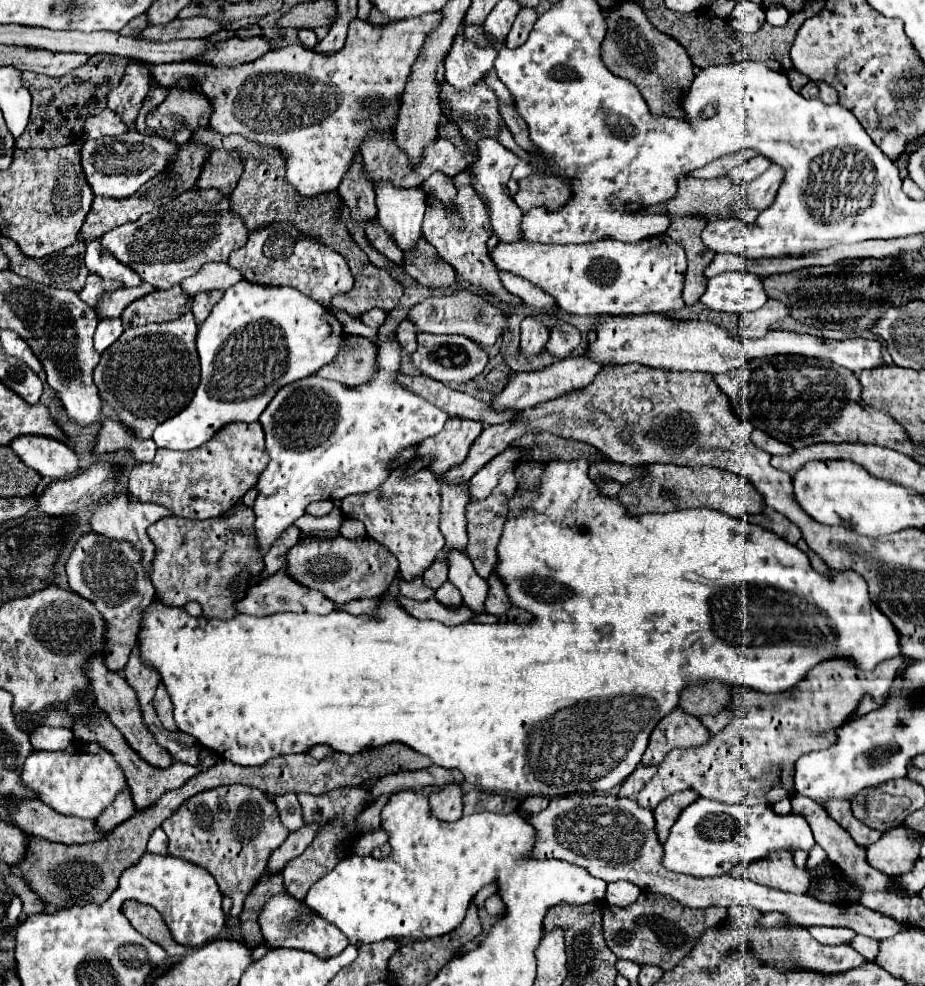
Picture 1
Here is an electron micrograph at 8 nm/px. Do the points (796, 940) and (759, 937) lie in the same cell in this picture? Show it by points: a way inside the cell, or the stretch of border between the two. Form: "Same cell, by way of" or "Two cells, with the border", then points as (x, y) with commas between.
Same cell, by way of (780, 935)

